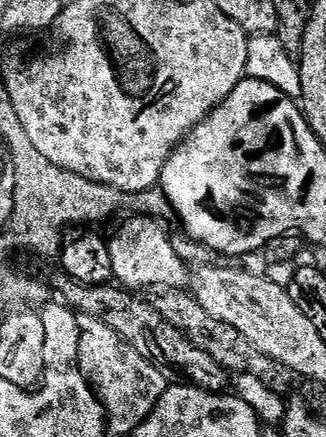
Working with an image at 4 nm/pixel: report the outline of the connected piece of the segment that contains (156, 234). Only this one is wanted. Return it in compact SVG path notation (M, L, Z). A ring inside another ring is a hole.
M133 214L126 219L107 241L110 252L112 274L115 281L129 290L141 290L146 286L156 284L166 288L185 289L192 280L191 269L188 270L185 262L168 240L167 234L163 230L164 226L157 220L152 220L148 216Z

